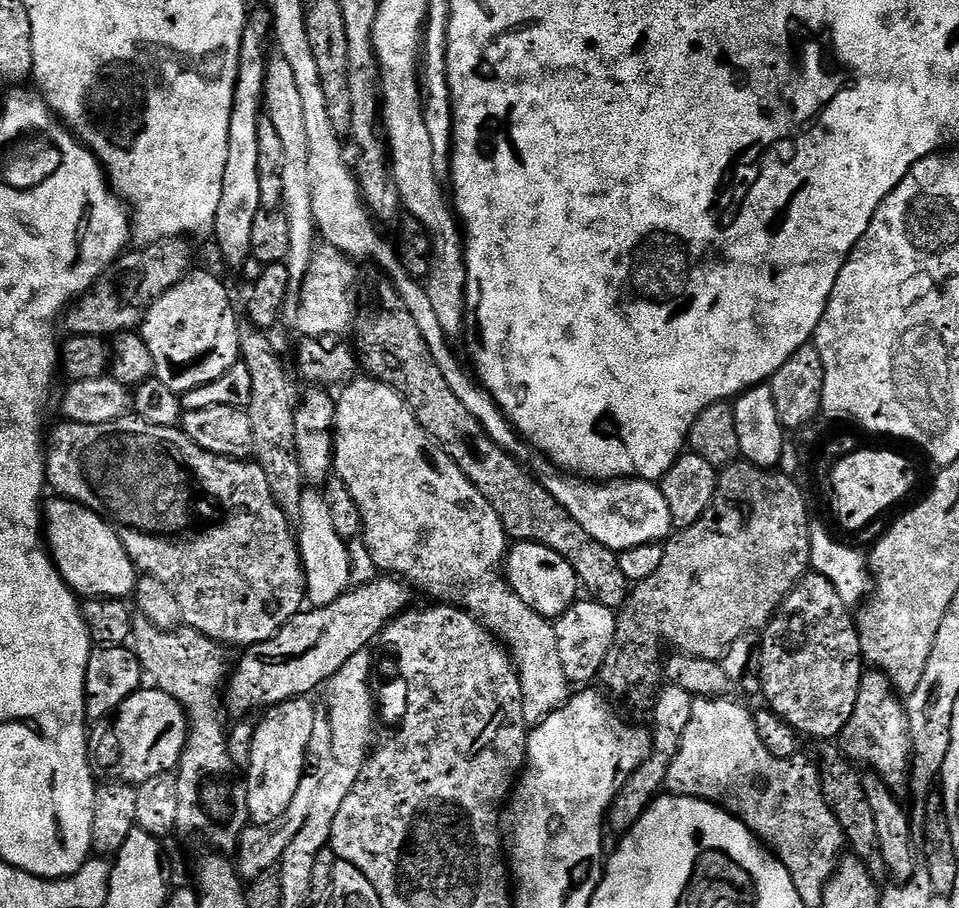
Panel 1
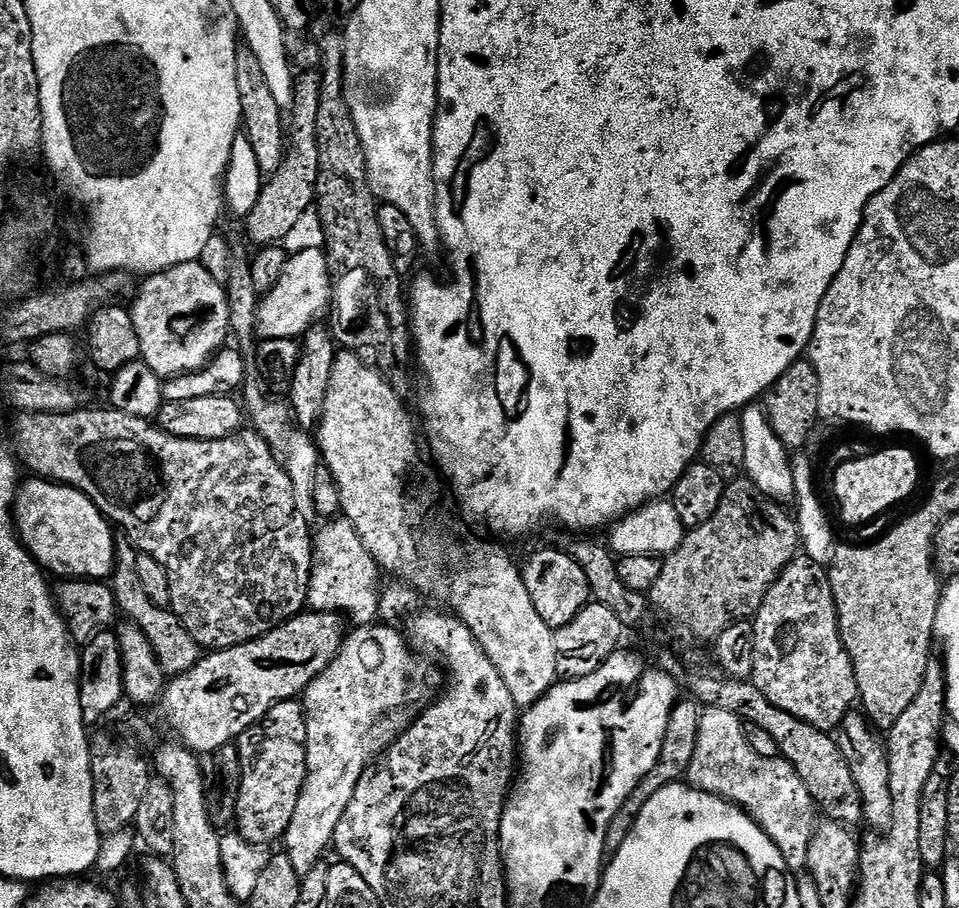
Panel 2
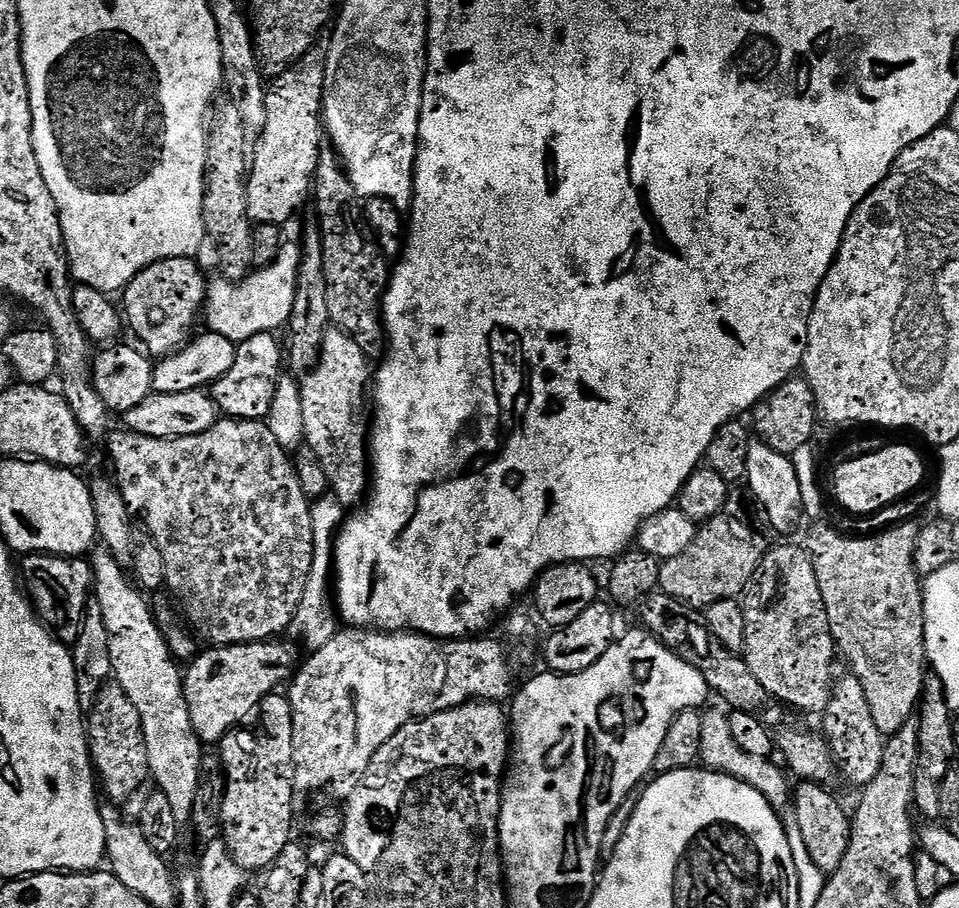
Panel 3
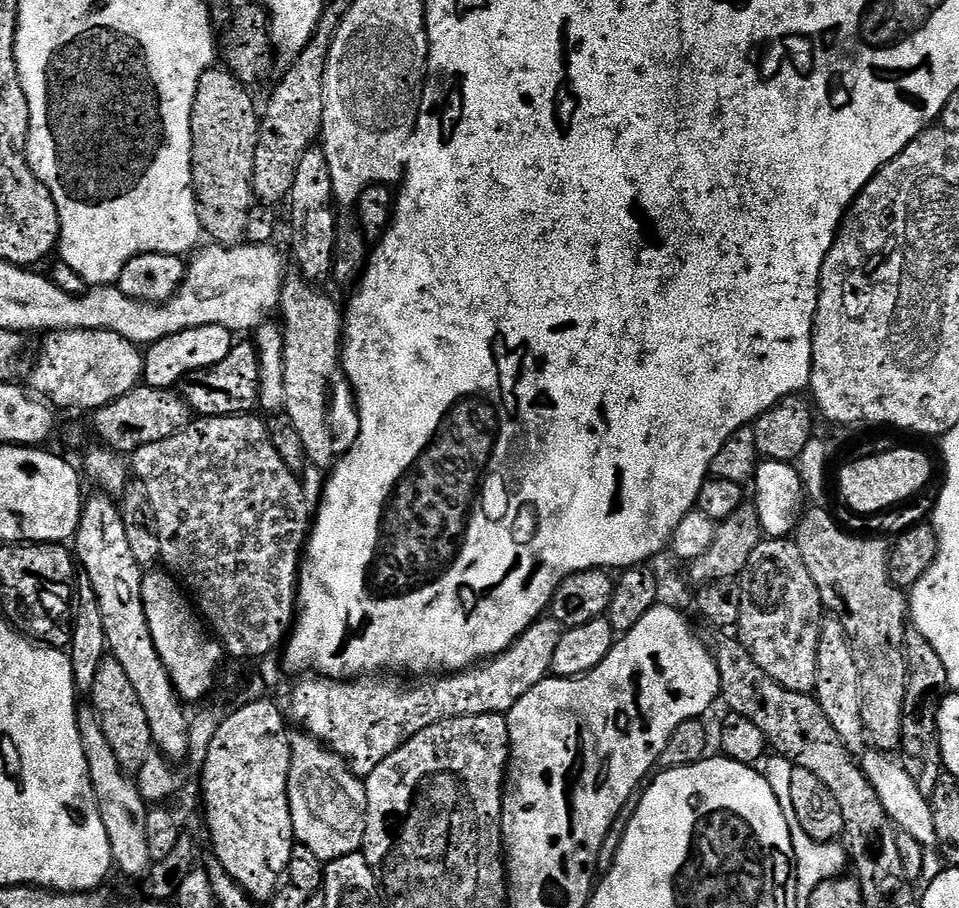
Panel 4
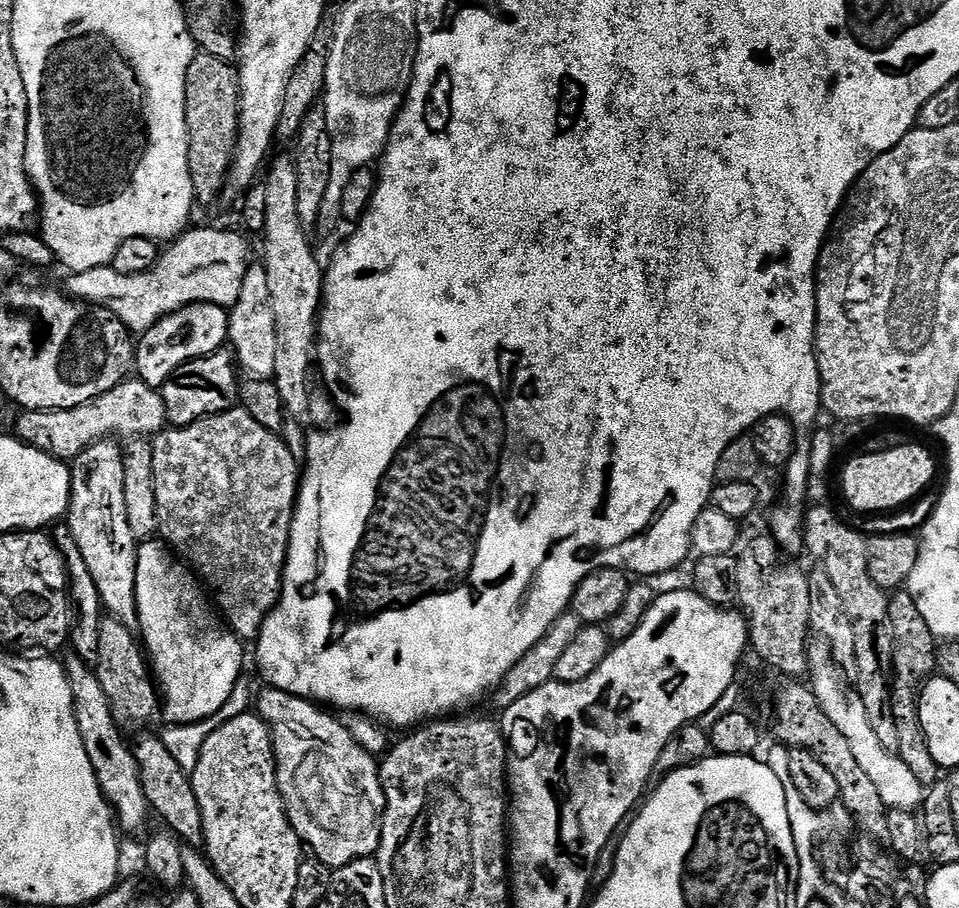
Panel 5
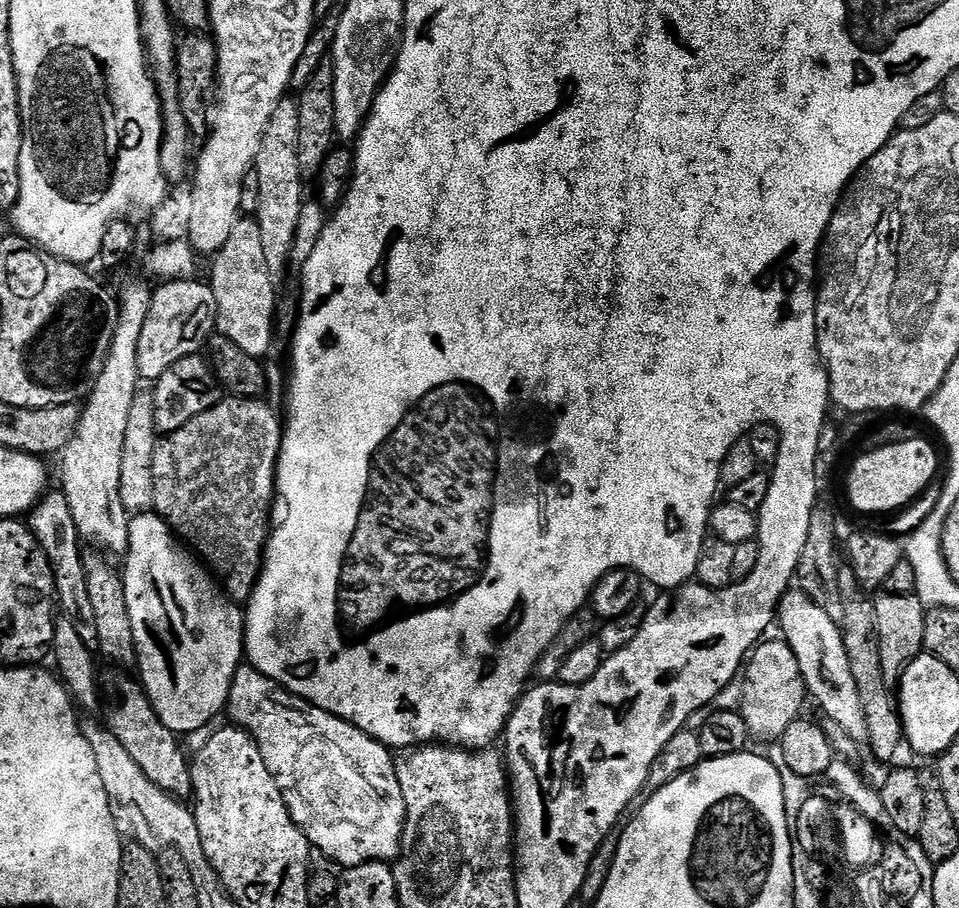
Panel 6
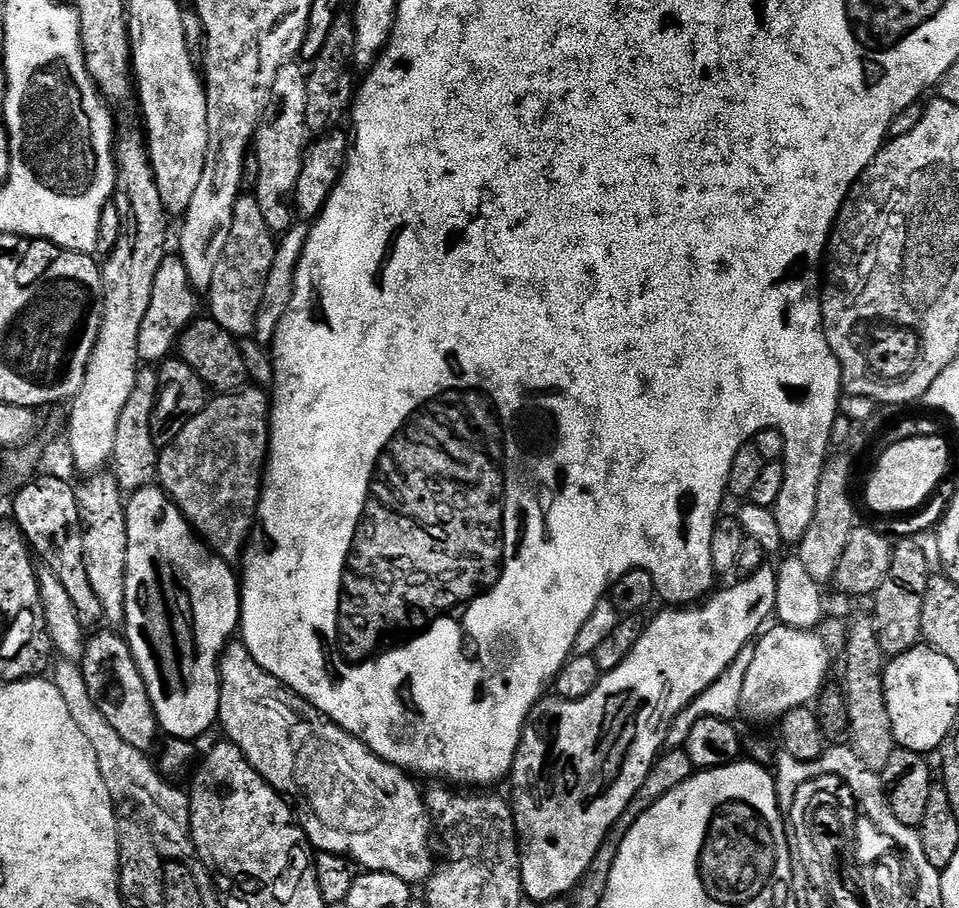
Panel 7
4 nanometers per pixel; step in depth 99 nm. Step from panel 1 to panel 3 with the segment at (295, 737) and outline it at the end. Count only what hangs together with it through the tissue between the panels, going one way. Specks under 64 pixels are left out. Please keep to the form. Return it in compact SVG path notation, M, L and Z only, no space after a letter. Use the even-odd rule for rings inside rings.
M273 694L266 697L260 704L258 709L258 717L260 716L260 725L253 732L244 732L245 730L236 730L224 737L218 745L218 755L224 766L224 777L228 780L226 786L226 798L224 799L224 809L222 810L222 818L224 819L223 841L228 846L228 853L240 863L245 873L256 874L261 870L272 865L278 858L278 854L282 854L282 850L293 839L292 836L292 800L294 801L294 789L292 787L292 779L296 771L294 770L294 746L292 739L294 738L294 730L292 729L292 707L288 701L287 695Z

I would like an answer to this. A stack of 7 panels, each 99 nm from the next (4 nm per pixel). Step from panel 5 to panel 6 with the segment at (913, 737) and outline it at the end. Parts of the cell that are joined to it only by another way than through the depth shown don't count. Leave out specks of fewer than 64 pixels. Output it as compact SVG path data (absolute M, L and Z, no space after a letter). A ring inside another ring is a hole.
M907 562L900 564L886 578L874 596L876 606L876 625L878 626L878 646L882 654L882 678L889 686L899 685L902 674L914 658L925 651L924 635L926 634L926 609L922 598L918 598L918 586L914 570Z

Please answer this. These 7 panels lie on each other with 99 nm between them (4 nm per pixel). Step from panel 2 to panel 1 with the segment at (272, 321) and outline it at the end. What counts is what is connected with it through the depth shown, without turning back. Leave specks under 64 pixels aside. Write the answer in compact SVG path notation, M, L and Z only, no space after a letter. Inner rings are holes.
M322 246L317 249L312 258L312 264L308 267L308 273L299 285L299 288L301 287L300 305L296 308L296 324L300 327L301 337L340 338L345 335L343 332L353 331L357 316L356 308L352 305L352 287L356 284L356 268L352 264L355 263L336 248Z

